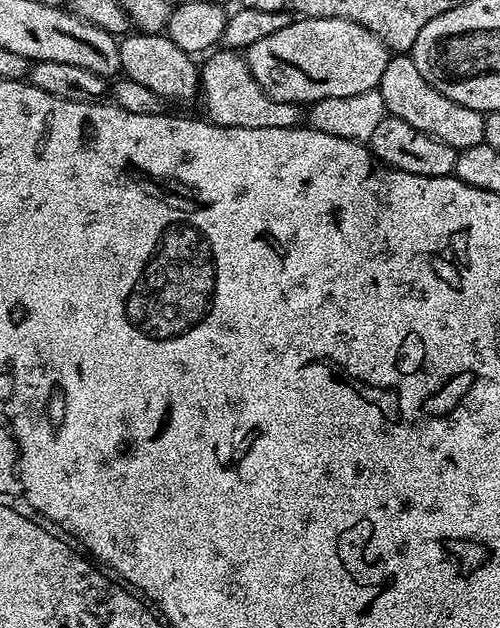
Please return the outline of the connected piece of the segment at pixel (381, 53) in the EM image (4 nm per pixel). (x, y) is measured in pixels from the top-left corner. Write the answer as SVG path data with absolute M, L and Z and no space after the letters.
M301 17L296 22L301 29L295 29L295 21L290 21L285 26L289 30L287 37L285 35L281 37L281 34L277 33L277 45L283 47L283 53L281 49L277 53L271 53L271 61L287 63L291 67L289 83L299 83L301 93L293 93L297 91L293 89L297 85L289 85L291 93L285 93L285 102L312 105L318 99L355 97L355 93L367 93L380 88L383 69L387 69L387 61L391 58L391 52L389 48L381 44L379 37L375 37L358 23L352 23L346 19Z

